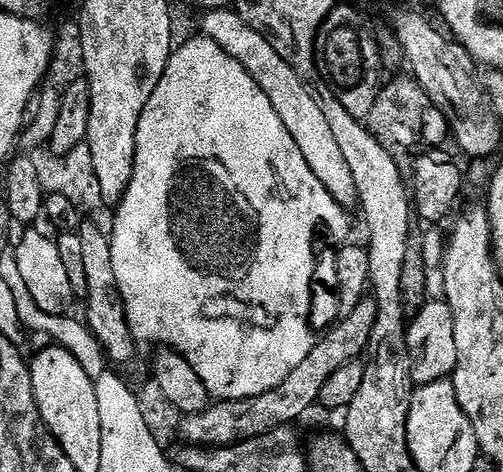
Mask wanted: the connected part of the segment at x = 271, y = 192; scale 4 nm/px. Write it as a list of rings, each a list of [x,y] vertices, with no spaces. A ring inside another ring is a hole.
[[[199,38],[181,47],[179,44],[173,50],[168,58],[166,73],[162,81],[158,81],[158,89],[154,89],[150,101],[146,101],[146,109],[142,109],[136,134],[134,173],[123,199],[114,211],[111,236],[114,277],[118,277],[124,312],[128,315],[128,324],[137,340],[143,335],[156,335],[156,345],[167,345],[186,357],[186,361],[194,365],[194,373],[198,373],[213,400],[249,399],[270,393],[270,389],[278,389],[278,385],[282,385],[282,381],[286,381],[286,377],[290,377],[290,373],[294,373],[294,369],[298,369],[298,365],[312,355],[312,349],[318,342],[308,324],[308,318],[312,315],[312,278],[316,275],[316,251],[312,248],[312,242],[319,227],[325,227],[336,239],[346,238],[349,212],[334,199],[326,185],[314,177],[310,165],[306,165],[306,157],[302,157],[302,149],[298,149],[282,117],[278,117],[274,105],[270,105],[270,97],[262,93],[254,77],[250,77],[250,73],[213,40]]]

